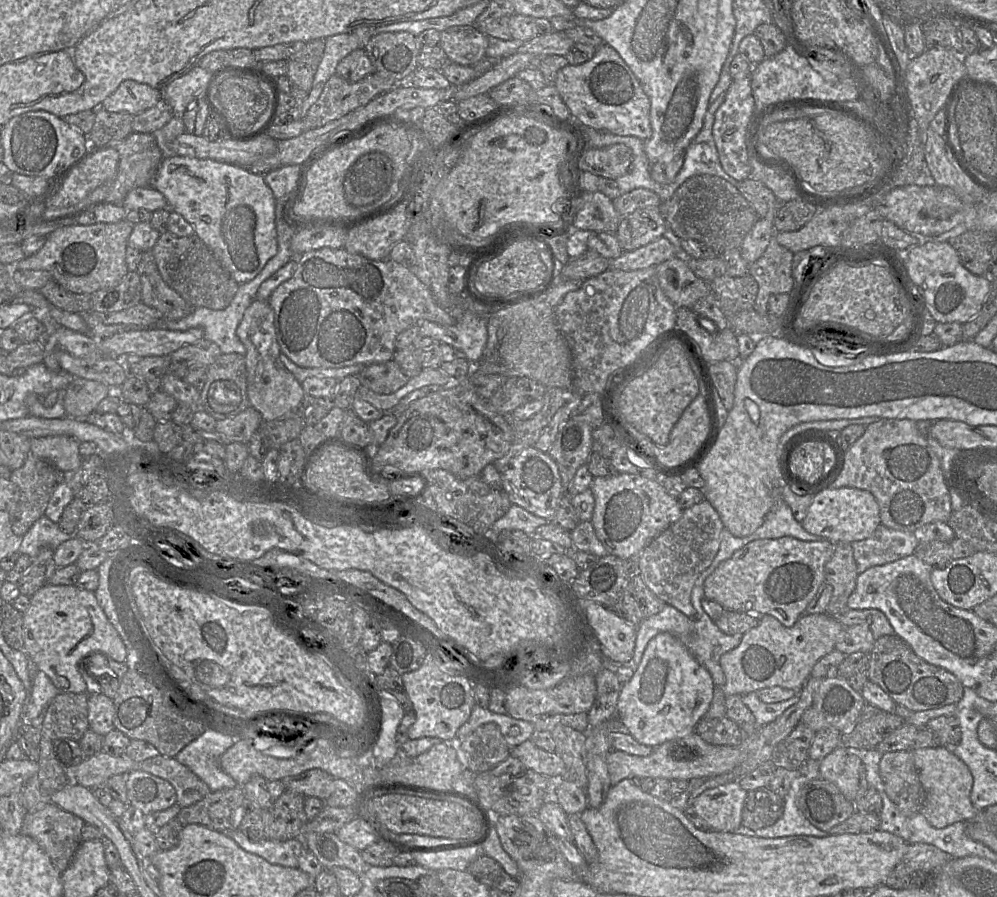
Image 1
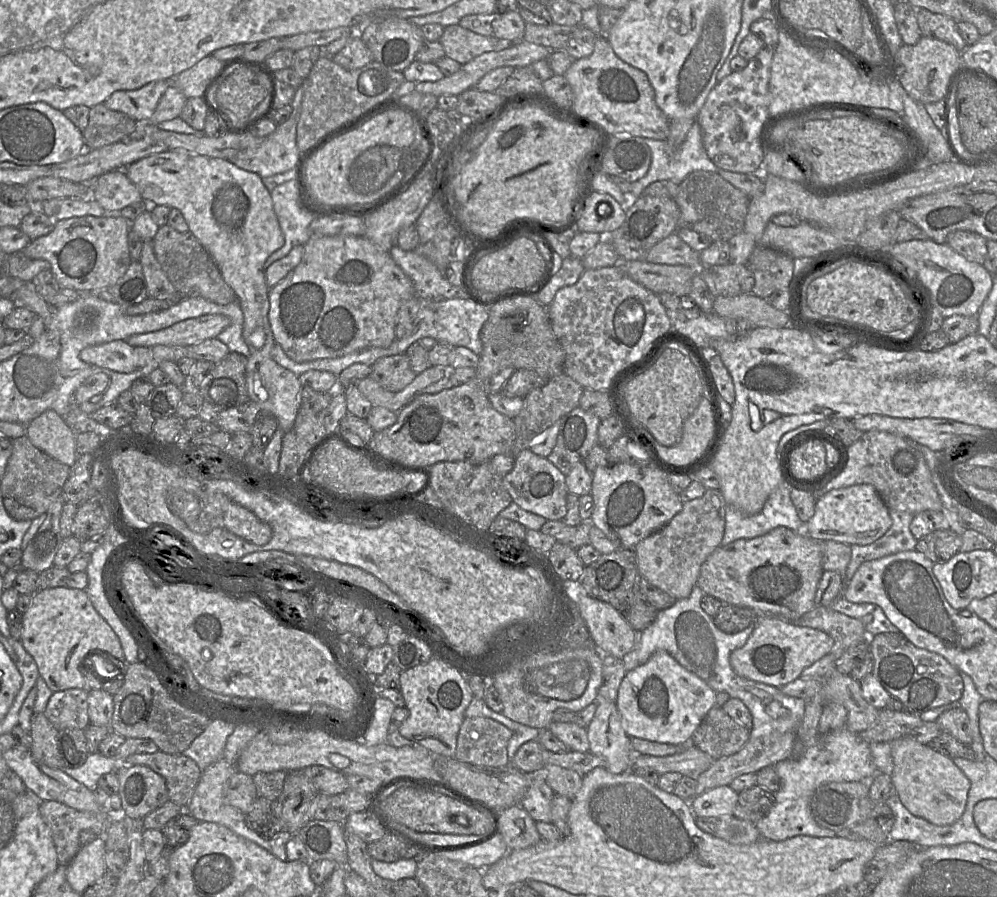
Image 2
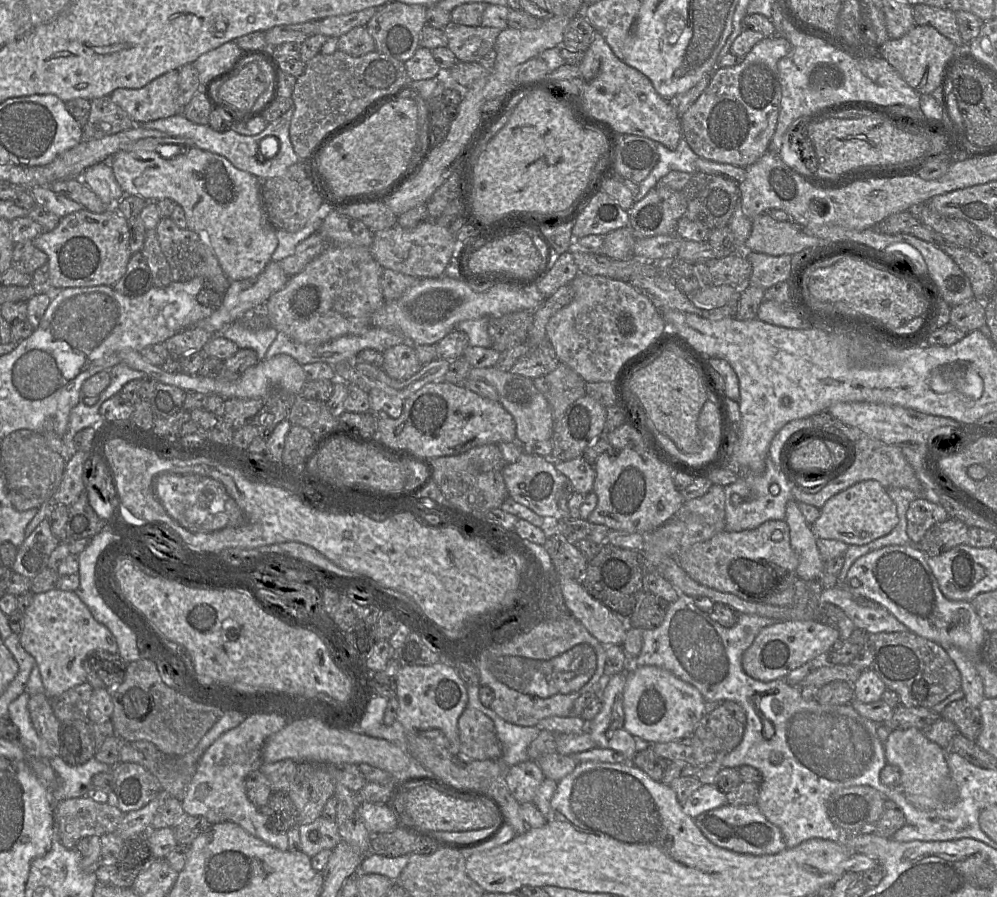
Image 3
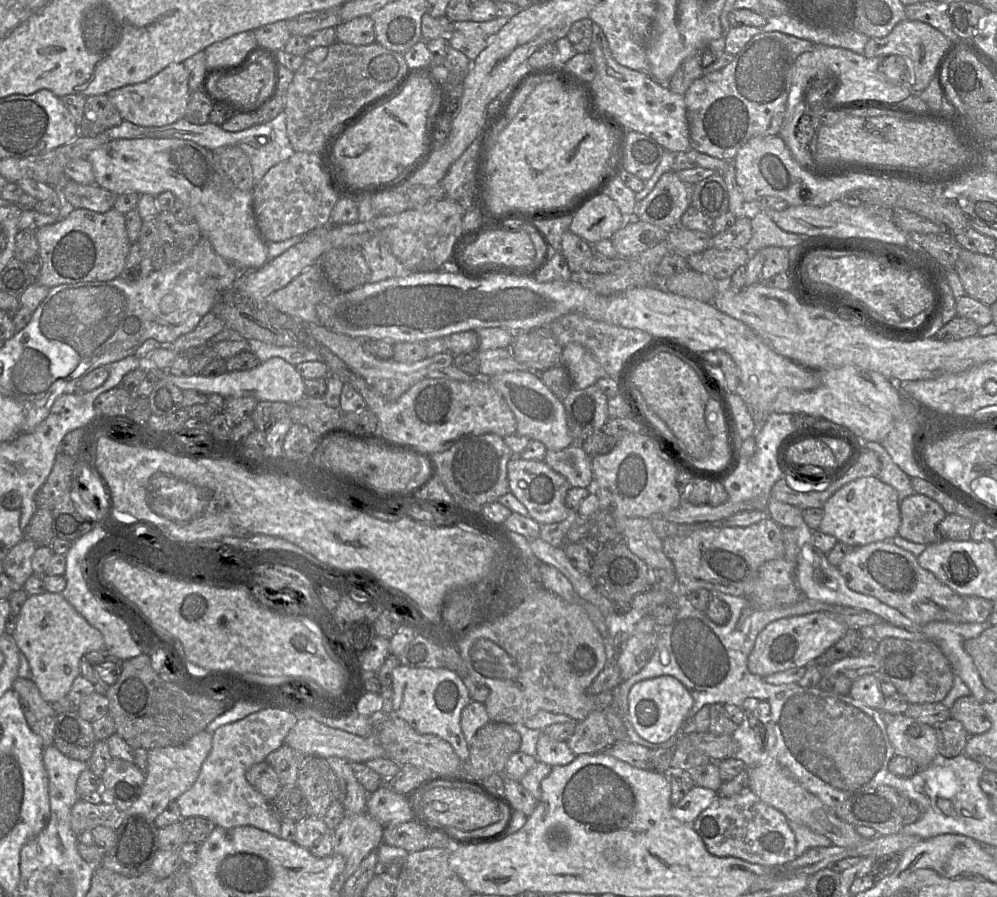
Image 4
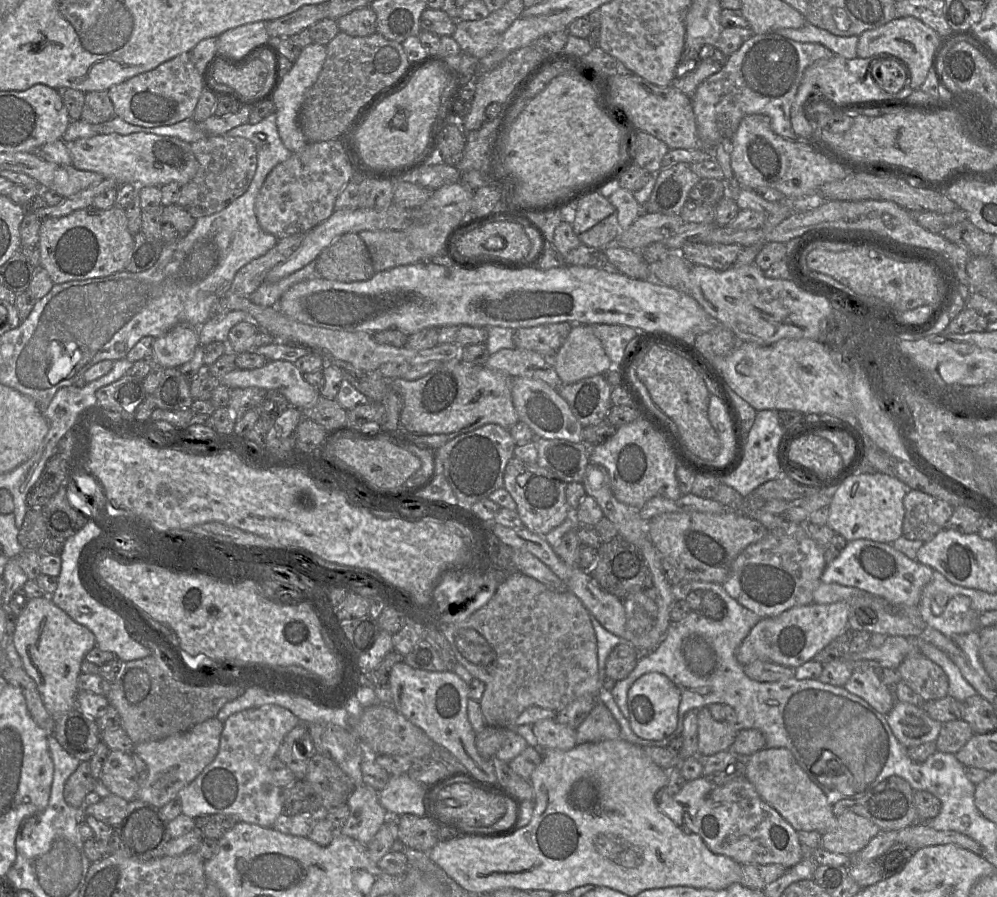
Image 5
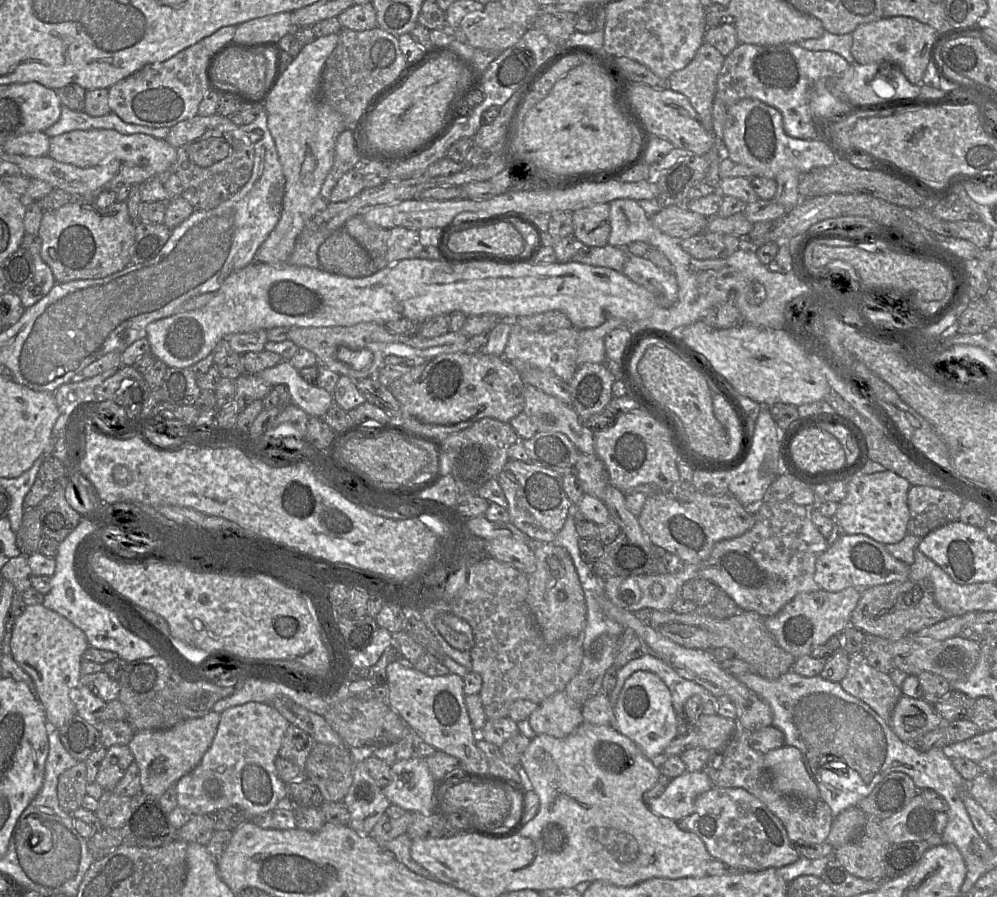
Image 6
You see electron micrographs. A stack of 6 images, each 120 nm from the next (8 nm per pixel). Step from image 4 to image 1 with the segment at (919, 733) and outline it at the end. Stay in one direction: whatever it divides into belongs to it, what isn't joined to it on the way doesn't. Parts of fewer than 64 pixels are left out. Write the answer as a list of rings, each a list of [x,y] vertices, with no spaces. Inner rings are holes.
[[[952,748],[912,749],[915,766],[925,791],[925,801],[920,813],[935,828],[945,828],[957,822],[965,822],[978,816],[971,802],[973,775],[968,766],[958,758]]]

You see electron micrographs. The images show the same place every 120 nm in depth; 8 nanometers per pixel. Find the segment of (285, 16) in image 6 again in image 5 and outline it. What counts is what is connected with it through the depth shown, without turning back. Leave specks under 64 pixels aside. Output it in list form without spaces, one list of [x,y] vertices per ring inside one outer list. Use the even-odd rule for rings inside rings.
[[[257,21],[228,29],[217,37],[218,55],[242,58],[252,47],[270,40],[267,21]]]

